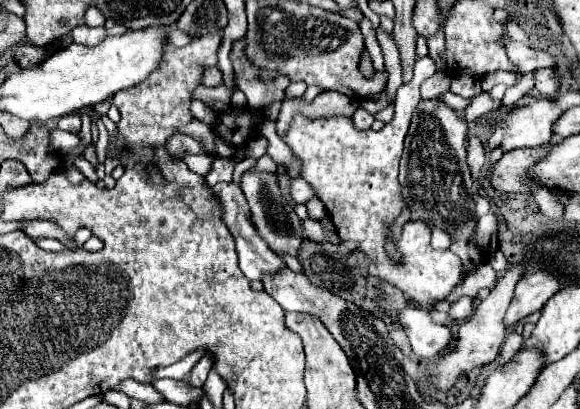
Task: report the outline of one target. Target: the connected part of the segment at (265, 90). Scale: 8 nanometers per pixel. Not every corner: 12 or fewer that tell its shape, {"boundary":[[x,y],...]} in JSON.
{"boundary":[[247,39],[233,45],[229,57],[237,87],[247,103],[263,107],[281,101],[291,83],[279,75],[263,81],[245,57]]}

